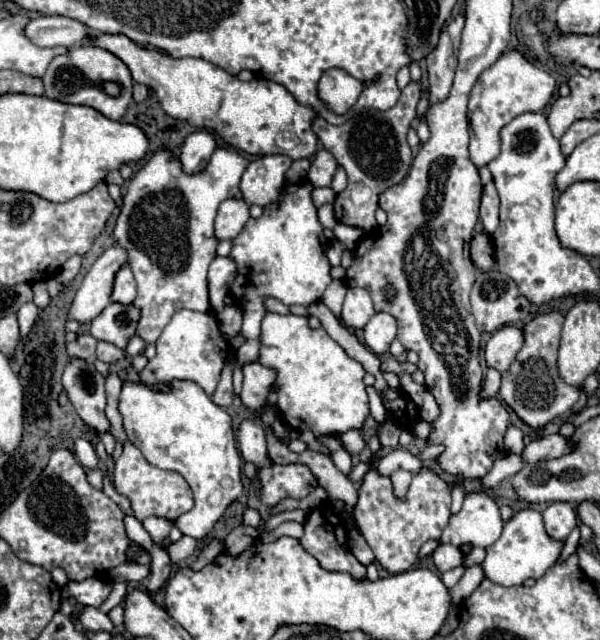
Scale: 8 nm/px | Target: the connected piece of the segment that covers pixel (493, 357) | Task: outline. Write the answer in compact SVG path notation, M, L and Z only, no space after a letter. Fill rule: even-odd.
M506 325L506 327L498 329L484 347L486 365L504 373L510 367L516 353L520 351L522 341L524 341L522 329L518 329L514 325Z

